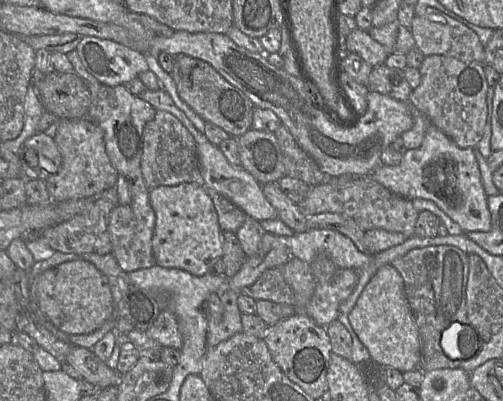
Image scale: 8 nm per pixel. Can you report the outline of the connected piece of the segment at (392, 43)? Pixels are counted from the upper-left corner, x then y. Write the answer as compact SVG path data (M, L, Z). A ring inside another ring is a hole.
M398 20L380 27L373 26L368 33L375 41L386 48L388 54L400 53L406 55L416 47L411 30L401 25Z

